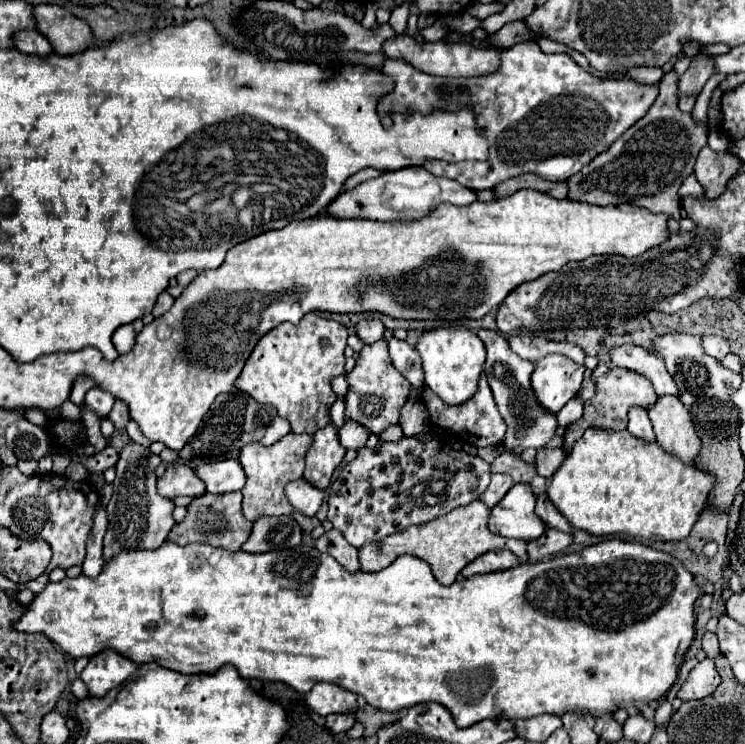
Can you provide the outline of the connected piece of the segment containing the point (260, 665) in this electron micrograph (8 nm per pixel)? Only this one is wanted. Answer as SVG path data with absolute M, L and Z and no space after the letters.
M609 539L597 545L585 547L579 553L557 555L539 563L525 563L513 569L479 573L471 577L459 577L451 587L441 585L425 561L411 559L411 555L397 557L389 567L377 573L349 573L345 571L331 555L323 555L315 551L313 545L303 541L301 549L283 549L283 551L267 551L267 553L245 553L245 551L225 551L211 545L177 545L165 541L155 551L131 551L119 553L115 559L107 561L97 577L65 577L59 583L49 581L47 587L35 595L35 599L25 607L25 613L19 621L15 621L15 629L23 633L43 633L53 643L57 643L65 653L73 659L77 657L93 657L103 649L115 649L119 655L135 661L135 663L159 663L161 667L179 671L183 675L197 673L215 673L221 665L233 665L243 679L261 679L261 681L281 681L299 693L311 691L311 687L319 681L335 683L343 689L349 689L357 695L363 695L369 705L383 711L399 711L413 707L425 701L443 703L455 723L459 727L471 727L483 719L527 719L541 713L557 713L577 711L579 715L591 713L593 717L601 717L603 713L613 713L617 703L629 705L639 703L647 705L649 701L661 699L677 679L677 671L683 663L683 655L689 649L695 637L695 601L701 595L695 577L675 559L663 551L645 547L633 541Z

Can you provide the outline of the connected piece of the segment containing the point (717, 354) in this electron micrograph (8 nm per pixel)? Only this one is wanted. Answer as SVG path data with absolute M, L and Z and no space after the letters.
M703 335L701 345L703 345L705 353L715 357L715 359L723 359L729 353L729 343L717 335Z

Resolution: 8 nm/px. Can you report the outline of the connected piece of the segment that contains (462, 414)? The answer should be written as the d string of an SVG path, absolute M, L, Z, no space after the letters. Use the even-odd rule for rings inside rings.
M483 373L479 377L479 389L477 393L467 401L467 403L461 403L459 407L451 407L447 403L443 403L429 387L423 389L423 395L421 395L421 401L429 413L429 419L433 425L439 425L451 433L457 433L461 435L465 441L469 441L471 445L475 447L491 447L491 445L501 445L503 439L505 439L505 423L503 423L503 417L499 415L497 411L497 405L495 405L495 399L493 399L493 393L489 389L489 383L487 383L487 375Z

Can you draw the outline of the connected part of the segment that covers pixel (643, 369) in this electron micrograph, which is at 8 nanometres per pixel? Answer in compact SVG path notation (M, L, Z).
M631 343L613 347L609 351L609 355L611 355L613 365L645 375L653 383L657 395L677 395L679 393L679 387L675 385L673 377L669 375L667 367L659 355L649 353L647 349L631 345Z

